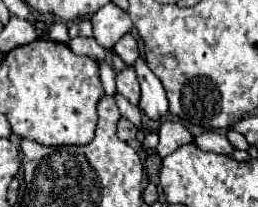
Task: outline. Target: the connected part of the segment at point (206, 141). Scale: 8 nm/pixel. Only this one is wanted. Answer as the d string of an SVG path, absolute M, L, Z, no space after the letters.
M205 131L201 135L195 135L193 143L201 151L213 151L213 153L223 153L223 155L229 155L233 151L233 147L225 139L225 135L219 135L219 133L213 133L213 131Z

